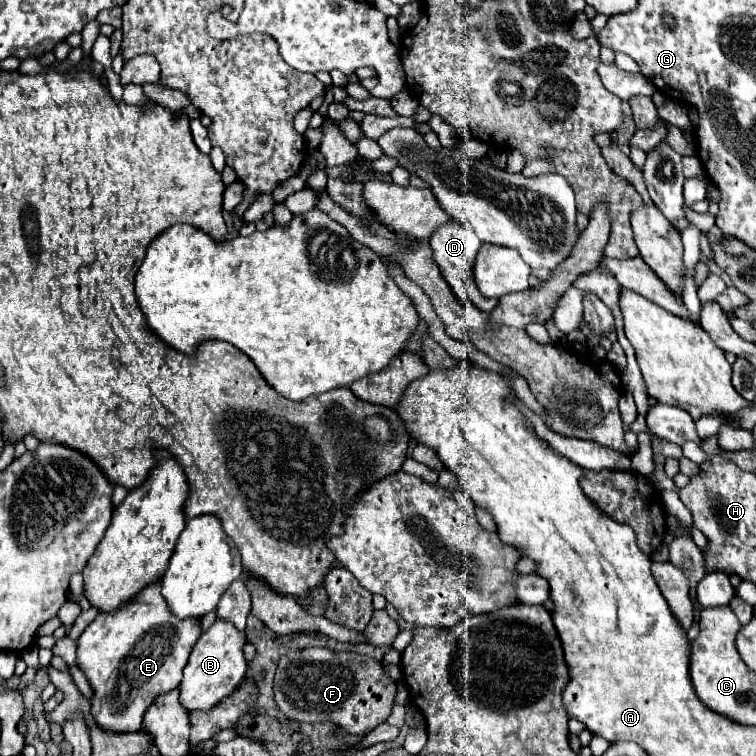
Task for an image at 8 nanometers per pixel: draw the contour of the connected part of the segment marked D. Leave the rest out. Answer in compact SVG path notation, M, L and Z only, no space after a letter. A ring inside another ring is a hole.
M448 222L448 226L440 226L440 230L430 238L430 246L434 250L434 262L440 266L440 272L444 276L444 280L450 284L450 288L466 302L474 304L476 308L484 310L484 312L492 312L498 306L496 298L484 298L480 294L480 290L474 284L474 274L472 274L472 266L474 266L474 258L482 246L482 242L476 238L472 226L460 226L460 222Z

